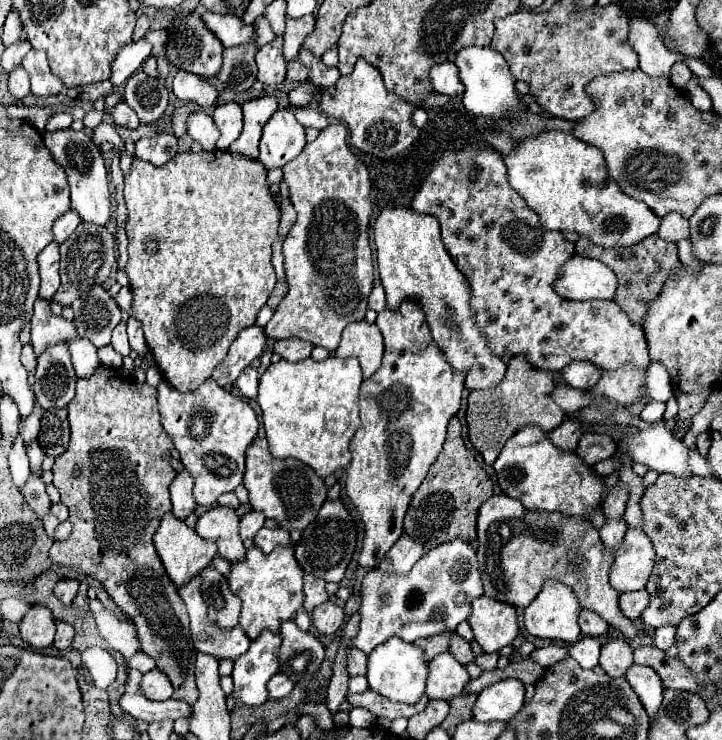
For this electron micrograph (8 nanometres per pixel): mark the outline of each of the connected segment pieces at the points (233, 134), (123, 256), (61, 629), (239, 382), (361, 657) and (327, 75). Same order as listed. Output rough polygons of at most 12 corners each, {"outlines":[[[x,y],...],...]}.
{"outlines":[[[217,106],[213,120],[221,132],[217,148],[227,150],[241,134],[241,106]],[[117,228],[119,268],[127,262],[125,228]],[[57,622],[55,648],[69,648],[73,642],[73,626]],[[247,366],[235,380],[235,388],[247,398],[257,396],[259,374]],[[347,650],[349,676],[367,674],[367,656]],[[301,48],[297,62],[309,70],[309,82],[329,88],[339,80],[337,68]]]}

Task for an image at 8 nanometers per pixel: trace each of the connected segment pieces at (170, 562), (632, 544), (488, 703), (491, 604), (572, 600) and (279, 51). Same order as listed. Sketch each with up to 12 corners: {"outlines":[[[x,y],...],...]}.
{"outlines":[[[173,512],[153,544],[175,586],[209,566],[215,542]],[[627,528],[611,568],[619,592],[643,590],[655,564],[651,538]],[[515,678],[485,688],[473,706],[479,722],[509,722],[523,706]],[[489,596],[469,618],[483,652],[513,644],[519,624],[511,604]],[[545,580],[525,608],[531,636],[575,644],[579,602],[569,586]],[[275,36],[257,56],[257,80],[285,80],[283,38]]]}

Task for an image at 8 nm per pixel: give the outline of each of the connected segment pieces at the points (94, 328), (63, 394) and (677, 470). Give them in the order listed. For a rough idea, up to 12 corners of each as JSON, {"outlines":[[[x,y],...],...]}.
{"outlines":[[[103,286],[71,308],[81,338],[111,342],[121,310]],[[67,342],[39,354],[33,392],[43,410],[65,408],[77,374]],[[665,422],[627,438],[627,452],[657,472],[691,476],[687,446]]]}

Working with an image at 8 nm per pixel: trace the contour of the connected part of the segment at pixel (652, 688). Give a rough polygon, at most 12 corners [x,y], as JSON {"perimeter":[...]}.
{"perimeter":[[633,664],[625,678],[649,718],[657,718],[663,684],[649,666]]}

